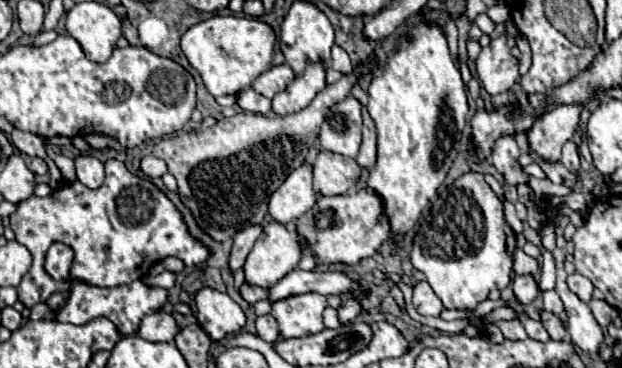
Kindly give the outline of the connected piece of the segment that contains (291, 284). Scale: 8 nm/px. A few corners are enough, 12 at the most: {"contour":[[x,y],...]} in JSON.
{"contour":[[293,269],[269,287],[267,301],[303,293],[347,295],[345,273]]}

